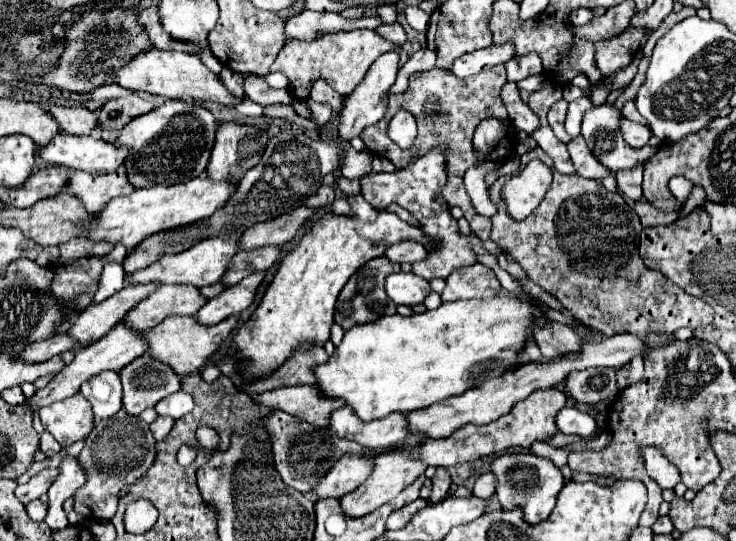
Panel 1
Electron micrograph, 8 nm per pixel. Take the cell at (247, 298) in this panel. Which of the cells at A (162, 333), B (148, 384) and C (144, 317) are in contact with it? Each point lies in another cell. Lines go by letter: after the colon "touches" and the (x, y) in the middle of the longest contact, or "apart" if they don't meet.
A: touches (213, 324)
B: apart
C: touches (202, 307)

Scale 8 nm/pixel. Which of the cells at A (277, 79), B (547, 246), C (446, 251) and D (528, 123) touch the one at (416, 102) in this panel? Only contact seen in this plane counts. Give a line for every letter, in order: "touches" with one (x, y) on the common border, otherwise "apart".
A: apart
B: touches (491, 227)
C: touches (445, 167)
D: touches (502, 100)

